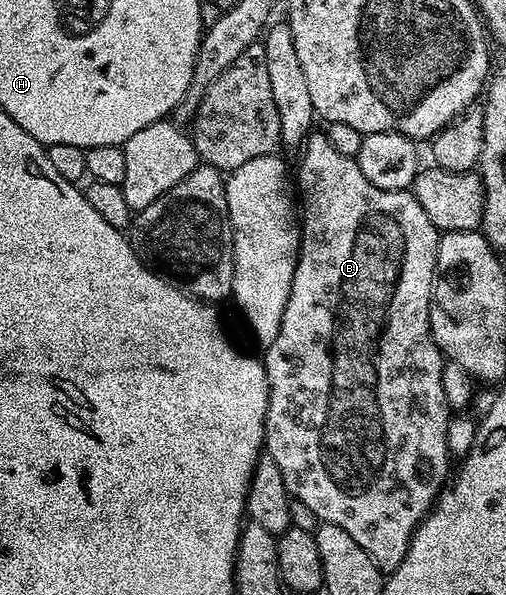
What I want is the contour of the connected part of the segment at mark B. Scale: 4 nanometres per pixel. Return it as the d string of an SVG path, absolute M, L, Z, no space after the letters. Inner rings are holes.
M317 130L306 137L301 154L301 165L295 168L295 188L299 193L301 253L297 255L295 278L291 282L291 294L287 298L287 306L283 310L283 318L279 322L279 334L275 334L275 342L267 345L264 349L265 356L263 355L265 373L267 374L267 382L269 383L269 405L267 406L267 414L265 415L264 451L273 459L275 466L279 466L279 474L283 474L283 482L287 486L287 490L292 499L303 502L303 506L309 507L310 510L315 510L315 514L320 523L343 526L343 530L347 530L347 534L351 534L351 538L355 538L355 542L359 542L359 546L363 546L363 550L367 550L369 557L381 567L382 573L388 574L397 569L399 562L403 562L403 558L409 549L409 543L413 537L414 530L421 525L421 521L425 519L429 509L437 503L437 497L441 495L451 476L451 468L449 472L451 457L447 450L447 426L451 419L451 409L447 398L443 394L443 370L445 369L446 361L443 359L440 350L435 346L433 335L429 329L429 303L433 297L433 271L437 265L437 241L439 239L439 233L437 227L427 218L423 206L419 206L419 202L413 196L412 191L396 192L395 190L379 190L379 186L371 186L371 182L367 182L367 178L363 178L363 170L359 170L356 159L347 154L339 154L339 150L335 150L335 146L329 144L329 139L325 136L324 131Z

